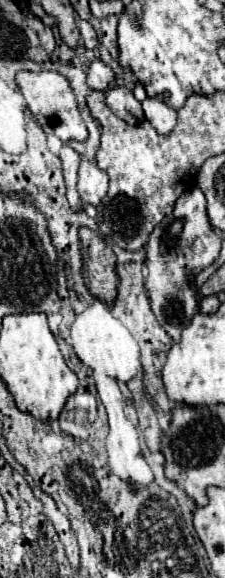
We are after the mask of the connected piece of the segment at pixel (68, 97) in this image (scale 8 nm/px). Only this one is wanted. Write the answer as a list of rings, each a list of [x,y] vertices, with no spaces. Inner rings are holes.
[[[20,71],[16,75],[16,85],[26,101],[26,107],[30,109],[30,113],[40,121],[40,127],[52,131],[56,137],[60,137],[62,141],[86,141],[88,131],[82,123],[80,111],[76,107],[76,99],[74,93],[70,89],[70,83],[66,77],[62,77],[60,73],[54,71],[42,71],[42,73],[30,73],[30,71]]]

